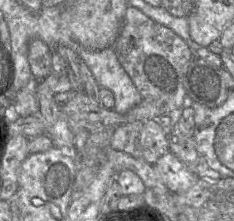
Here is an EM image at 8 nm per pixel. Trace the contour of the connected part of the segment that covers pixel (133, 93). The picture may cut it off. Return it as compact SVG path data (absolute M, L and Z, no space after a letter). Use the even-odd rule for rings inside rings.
M78 42L74 51L88 66L98 85L113 92L117 113L125 114L142 101L141 94L112 48L93 51Z

